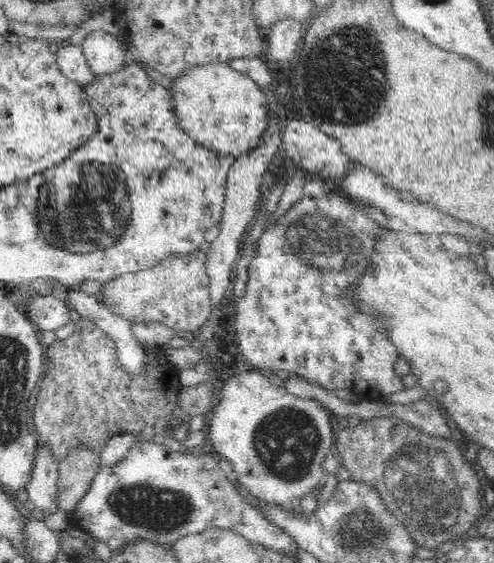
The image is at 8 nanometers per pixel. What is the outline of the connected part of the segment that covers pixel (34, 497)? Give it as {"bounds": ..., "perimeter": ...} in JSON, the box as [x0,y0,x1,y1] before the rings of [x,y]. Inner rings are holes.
{"bounds":[25,447,60,514],"perimeter":[[[38,447],[34,457],[32,474],[25,489],[28,499],[37,509],[47,514],[55,513],[60,508],[57,501],[59,464],[47,447]]]}

